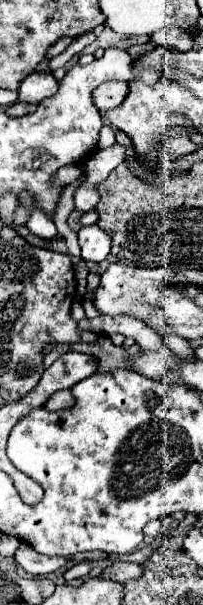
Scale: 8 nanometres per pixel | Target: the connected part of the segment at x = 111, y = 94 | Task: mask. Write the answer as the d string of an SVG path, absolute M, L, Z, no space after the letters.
M104 82L92 92L94 106L98 108L100 114L120 106L122 98L126 98L126 82Z

